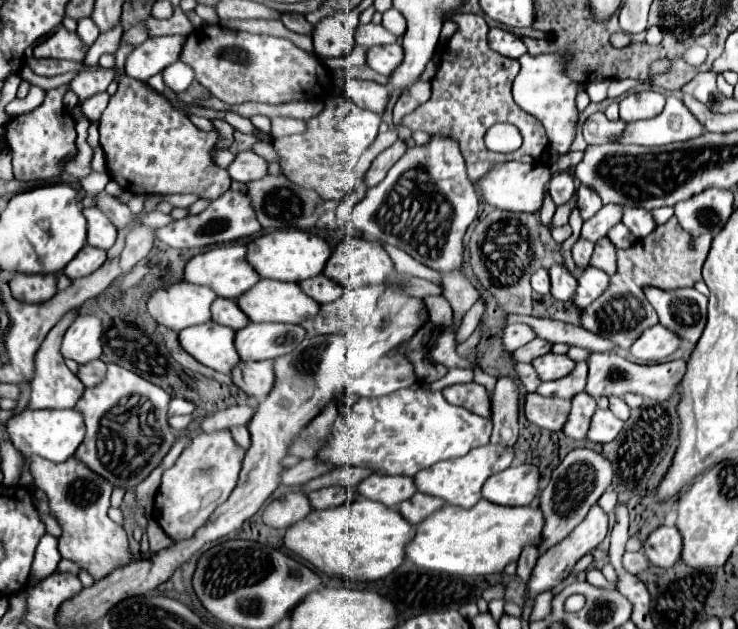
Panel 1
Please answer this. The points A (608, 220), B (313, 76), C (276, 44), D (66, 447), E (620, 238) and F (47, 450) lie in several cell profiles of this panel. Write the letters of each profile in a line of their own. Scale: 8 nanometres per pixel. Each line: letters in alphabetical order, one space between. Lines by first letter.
A
B C
D F
E

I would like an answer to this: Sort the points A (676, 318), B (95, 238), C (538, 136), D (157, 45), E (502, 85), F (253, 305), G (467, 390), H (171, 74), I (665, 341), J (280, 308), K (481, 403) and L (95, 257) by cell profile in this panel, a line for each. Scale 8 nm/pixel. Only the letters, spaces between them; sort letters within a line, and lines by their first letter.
A
B
C E
D
F J
G K
H
I
L

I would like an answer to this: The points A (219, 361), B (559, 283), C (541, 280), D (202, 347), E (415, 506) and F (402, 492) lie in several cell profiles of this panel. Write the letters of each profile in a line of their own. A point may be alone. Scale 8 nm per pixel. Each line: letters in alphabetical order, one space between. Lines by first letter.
A D
B
C
E
F

